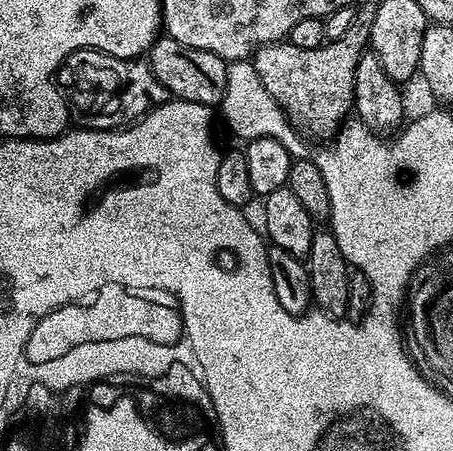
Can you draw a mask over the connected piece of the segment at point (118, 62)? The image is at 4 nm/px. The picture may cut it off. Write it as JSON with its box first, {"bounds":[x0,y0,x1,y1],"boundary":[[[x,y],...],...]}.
{"bounds":[62,48,168,130],"boundary":[[[86,48],[84,50],[73,51],[66,58],[62,69],[63,72],[66,71],[66,81],[69,87],[78,91],[75,93],[73,99],[71,97],[68,106],[70,109],[69,120],[80,129],[111,130],[129,124],[142,118],[153,106],[158,106],[162,102],[165,102],[168,97],[168,92],[156,81],[155,75],[150,69],[149,62],[144,59],[128,62],[119,56],[104,54],[102,51]]]}

